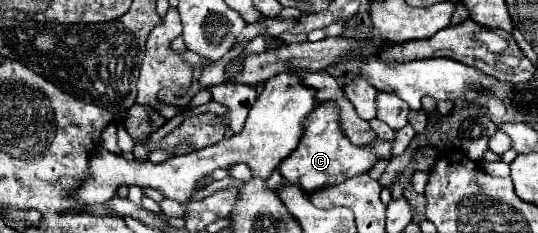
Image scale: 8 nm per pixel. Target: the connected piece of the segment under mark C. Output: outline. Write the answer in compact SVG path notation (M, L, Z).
M323 102L305 120L305 132L299 140L299 146L293 150L293 154L289 154L289 158L285 158L279 164L279 172L289 184L297 184L305 192L313 192L325 188L327 184L329 186L341 184L347 178L367 172L379 160L389 160L389 158L391 158L391 142L373 140L369 146L353 146L349 138L345 138L339 126L337 106L333 106L333 102Z

